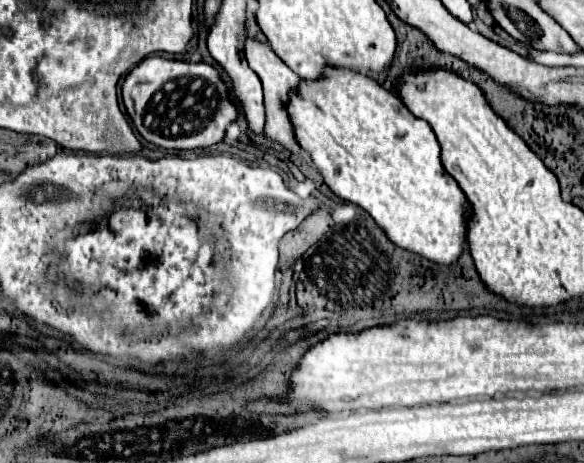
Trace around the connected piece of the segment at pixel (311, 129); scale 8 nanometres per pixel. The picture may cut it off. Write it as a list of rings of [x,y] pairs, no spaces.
[[[331,69],[323,81],[301,81],[299,89],[291,93],[287,111],[293,119],[299,145],[311,155],[337,197],[365,209],[399,249],[443,267],[453,267],[459,261],[465,251],[471,205],[461,187],[443,169],[441,147],[427,121],[411,115],[401,99],[373,79],[359,73],[339,73],[339,69]]]

